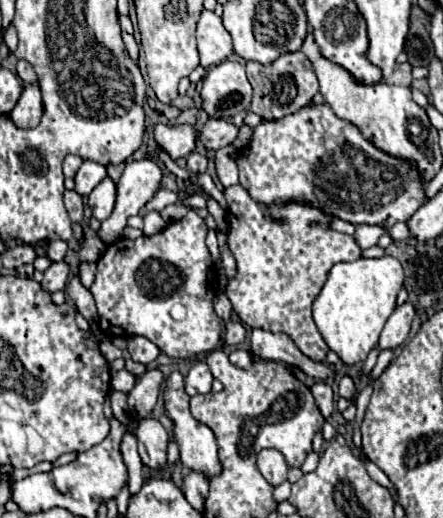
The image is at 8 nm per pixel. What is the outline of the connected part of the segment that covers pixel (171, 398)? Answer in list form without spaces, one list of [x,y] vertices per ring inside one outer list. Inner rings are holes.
[[[173,371],[167,381],[165,381],[165,391],[163,391],[163,405],[165,405],[165,415],[173,421],[173,431],[175,431],[175,441],[179,445],[181,453],[181,463],[189,469],[203,469],[209,477],[219,473],[219,459],[217,459],[217,443],[215,435],[211,429],[199,421],[193,419],[189,411],[189,395],[183,391],[183,375],[179,371]]]

